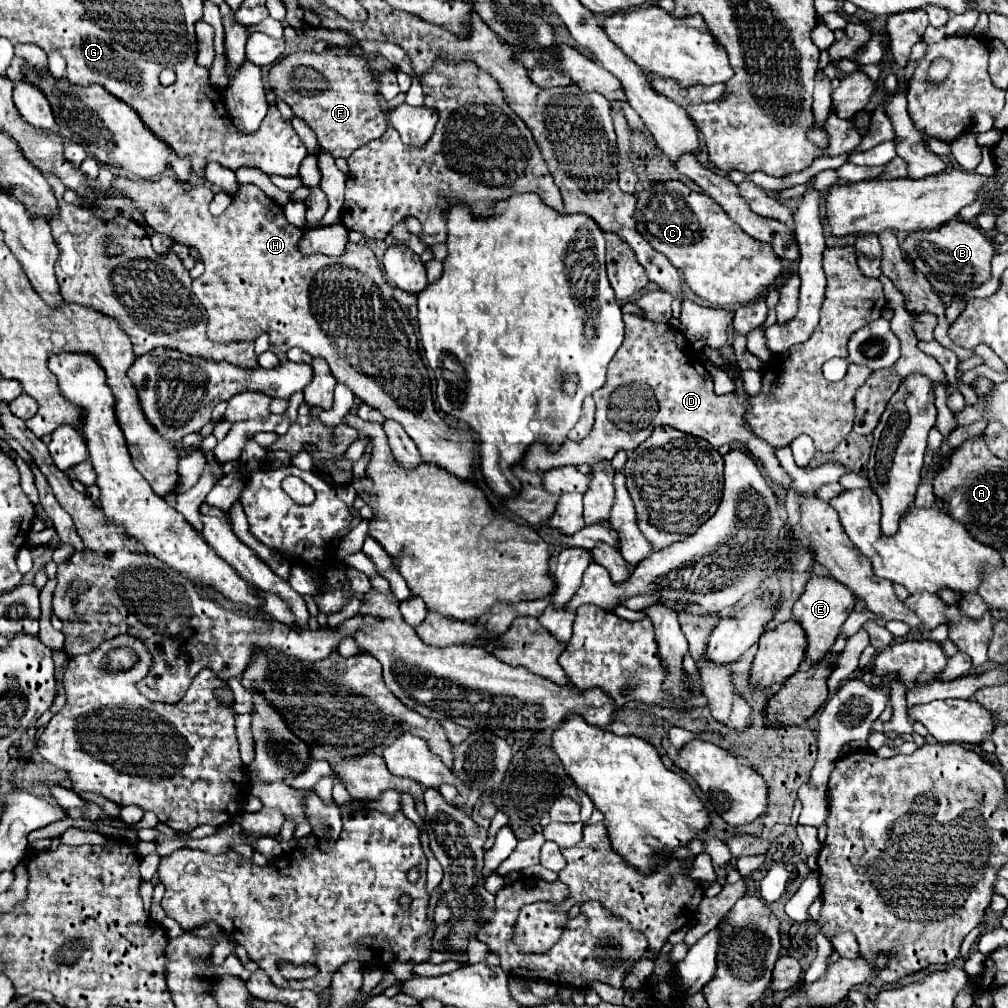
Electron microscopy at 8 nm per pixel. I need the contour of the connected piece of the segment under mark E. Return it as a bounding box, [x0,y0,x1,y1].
[792,576,856,664]

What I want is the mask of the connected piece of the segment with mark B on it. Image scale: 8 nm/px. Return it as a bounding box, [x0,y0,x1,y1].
[902,218,996,296]

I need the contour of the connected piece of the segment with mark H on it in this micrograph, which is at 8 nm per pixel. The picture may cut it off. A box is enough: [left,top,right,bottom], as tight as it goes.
[112,176,478,480]

